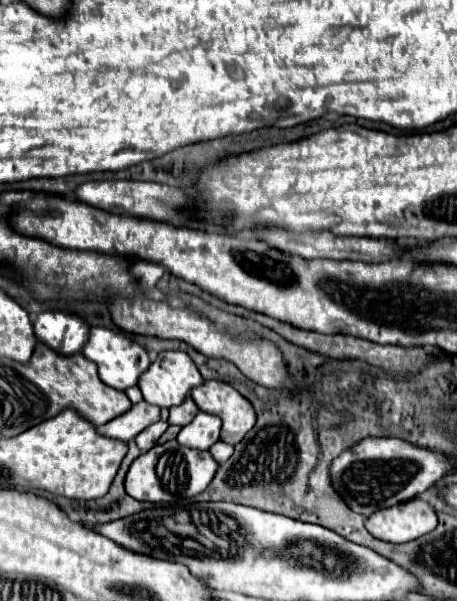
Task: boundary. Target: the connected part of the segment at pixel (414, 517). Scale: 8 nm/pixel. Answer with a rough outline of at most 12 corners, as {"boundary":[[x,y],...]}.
{"boundary":[[419,497],[379,509],[367,531],[381,541],[407,543],[437,527]]}

